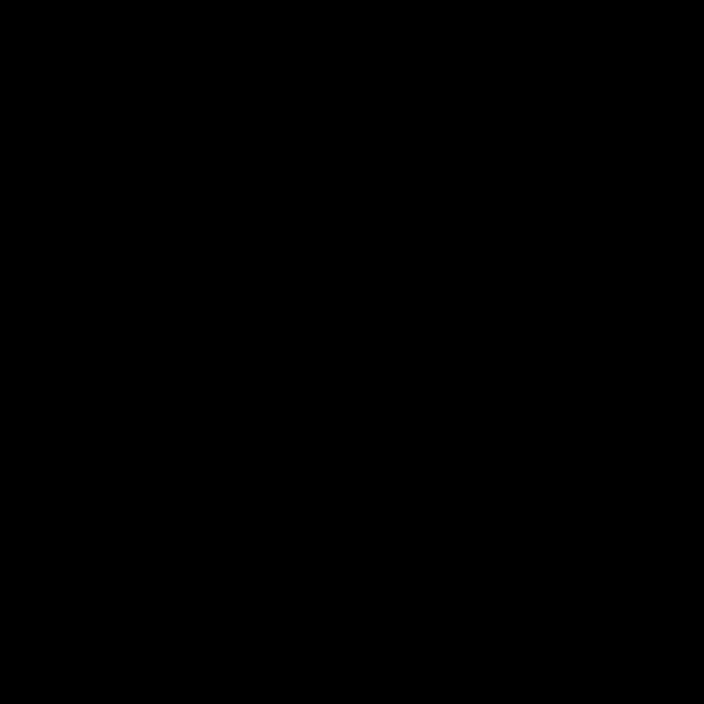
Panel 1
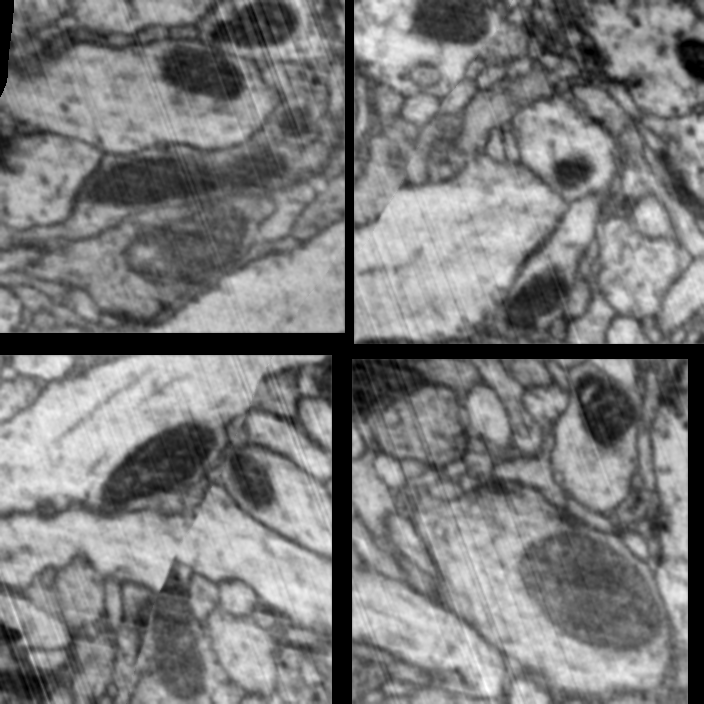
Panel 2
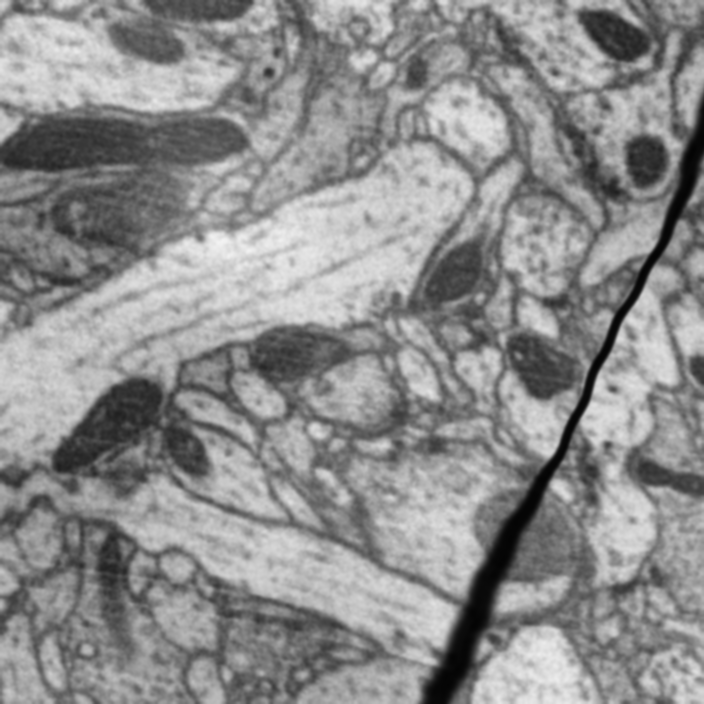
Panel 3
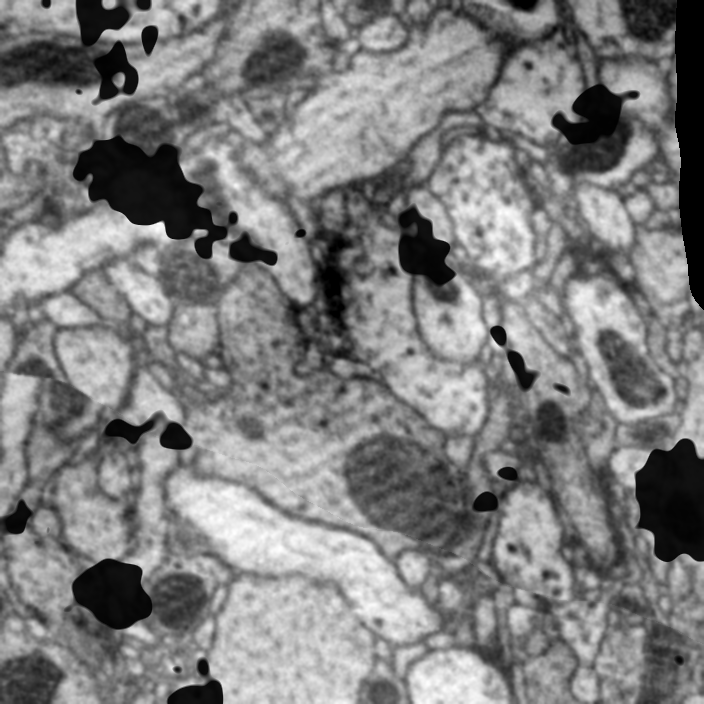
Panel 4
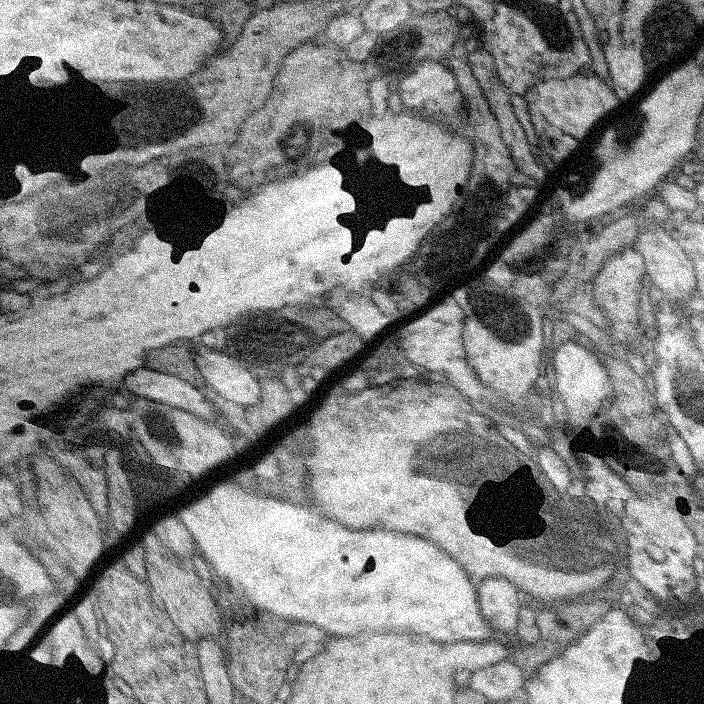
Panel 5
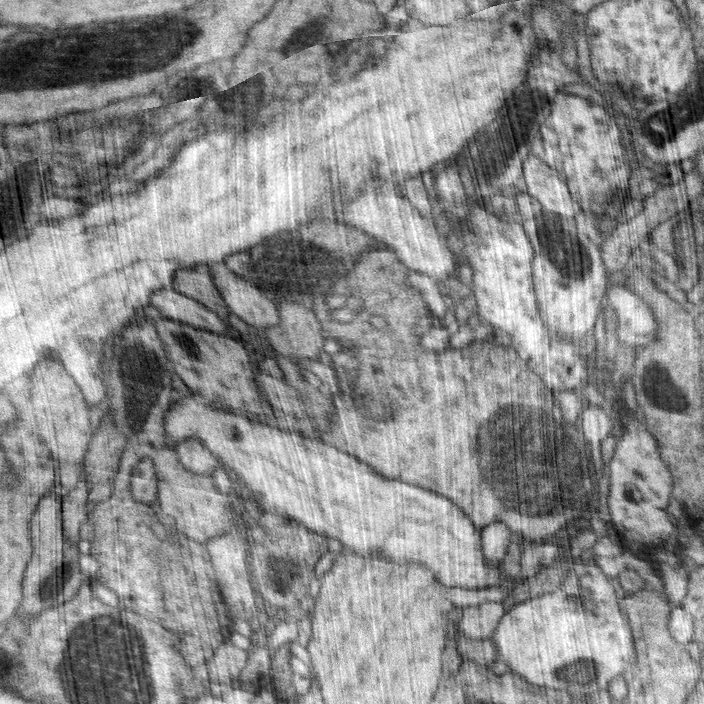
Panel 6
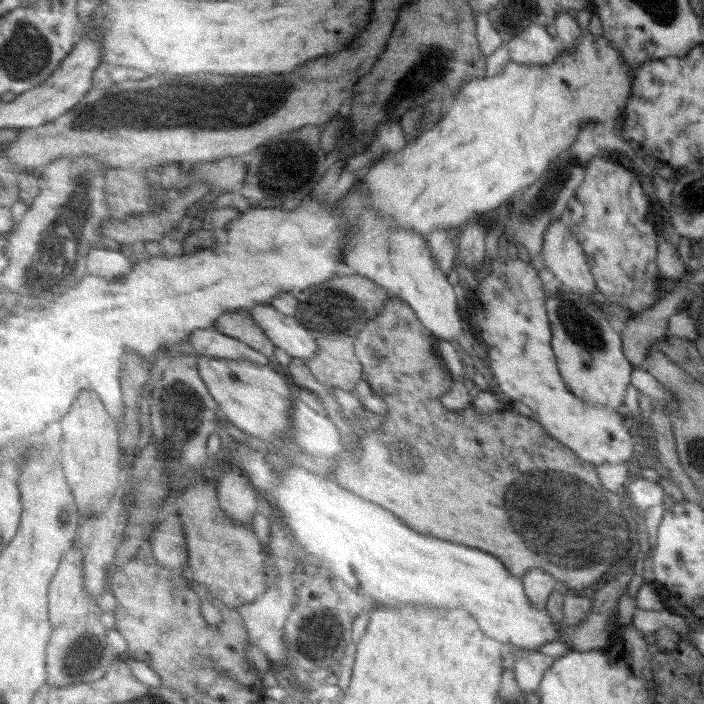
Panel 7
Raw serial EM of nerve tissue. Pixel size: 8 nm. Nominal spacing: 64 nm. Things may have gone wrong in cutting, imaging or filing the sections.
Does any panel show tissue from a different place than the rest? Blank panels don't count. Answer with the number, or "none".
none

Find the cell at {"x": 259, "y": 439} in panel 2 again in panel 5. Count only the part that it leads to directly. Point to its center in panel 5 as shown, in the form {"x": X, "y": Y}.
{"x": 152, "y": 385}

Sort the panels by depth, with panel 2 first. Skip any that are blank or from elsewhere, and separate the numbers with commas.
2, 3, 5, 6, 7, 4

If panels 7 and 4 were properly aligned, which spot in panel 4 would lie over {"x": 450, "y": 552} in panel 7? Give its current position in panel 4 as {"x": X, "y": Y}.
{"x": 324, "y": 532}

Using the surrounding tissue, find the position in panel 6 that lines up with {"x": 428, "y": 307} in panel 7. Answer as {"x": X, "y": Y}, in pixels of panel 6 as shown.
{"x": 404, "y": 245}

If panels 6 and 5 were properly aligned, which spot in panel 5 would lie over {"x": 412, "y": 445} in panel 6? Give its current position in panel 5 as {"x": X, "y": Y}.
{"x": 375, "y": 481}

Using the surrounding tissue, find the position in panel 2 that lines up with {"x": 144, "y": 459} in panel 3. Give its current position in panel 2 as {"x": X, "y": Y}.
{"x": 182, "y": 510}

